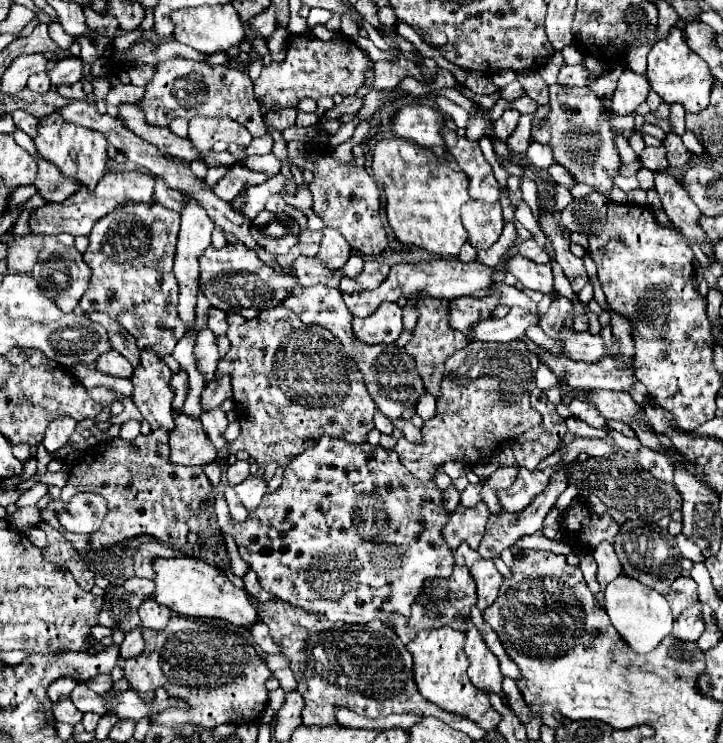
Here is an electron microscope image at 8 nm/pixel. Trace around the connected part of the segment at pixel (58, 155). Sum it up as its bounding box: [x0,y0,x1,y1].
[33,114,107,190]

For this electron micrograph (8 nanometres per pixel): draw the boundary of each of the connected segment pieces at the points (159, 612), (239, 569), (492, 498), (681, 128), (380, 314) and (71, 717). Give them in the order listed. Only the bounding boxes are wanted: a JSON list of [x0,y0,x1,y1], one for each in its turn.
[[137,596,171,630],[223,532,247,576],[481,484,504,513],[669,104,685,134],[353,302,403,344],[53,696,83,726]]

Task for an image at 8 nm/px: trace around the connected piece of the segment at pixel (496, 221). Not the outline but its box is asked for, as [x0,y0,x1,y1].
[461,200,503,248]

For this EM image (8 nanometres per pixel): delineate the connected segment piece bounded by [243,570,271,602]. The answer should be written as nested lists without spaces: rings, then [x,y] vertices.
[[[249,570],[245,576],[243,576],[243,584],[245,584],[245,590],[257,600],[257,602],[265,602],[265,600],[271,600],[269,592],[265,592],[259,582],[257,582],[257,576],[253,570]]]

